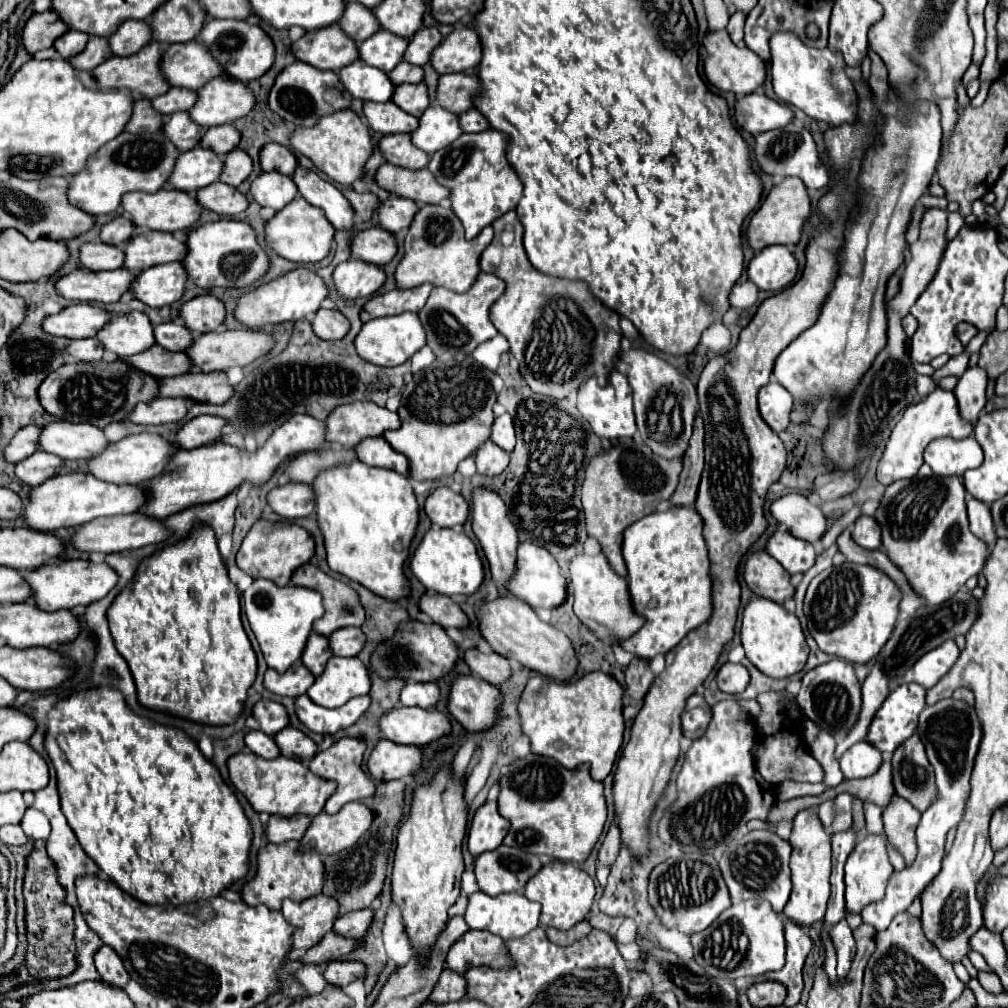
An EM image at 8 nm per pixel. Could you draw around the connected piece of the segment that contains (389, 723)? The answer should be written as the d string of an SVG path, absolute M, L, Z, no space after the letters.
M400 707L382 715L382 735L394 743L404 745L428 745L446 737L452 729L450 719L436 709Z

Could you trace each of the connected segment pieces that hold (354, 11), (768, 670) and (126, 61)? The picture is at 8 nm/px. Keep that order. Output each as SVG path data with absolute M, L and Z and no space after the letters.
M348 3L342 19L338 21L338 25L356 43L366 41L368 37L372 37L376 31L382 29L380 23L378 23L378 19L374 17L372 9L364 7L362 3Z
M764 597L752 599L744 613L742 613L742 629L740 629L740 639L746 649L746 657L768 677L774 679L784 679L794 673L800 673L806 665L810 647L806 643L806 637L802 633L800 621L794 613L786 611L782 605L772 603Z
M152 41L142 51L138 51L136 55L130 55L130 57L114 55L114 57L110 57L108 61L104 61L102 65L98 65L94 69L94 77L96 77L98 85L104 89L128 89L134 99L154 99L154 97L158 97L170 89L168 81L162 79L160 59L162 59L162 43Z

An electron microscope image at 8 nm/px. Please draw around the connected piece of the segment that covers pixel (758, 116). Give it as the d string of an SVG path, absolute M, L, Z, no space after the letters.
M762 93L746 95L736 103L736 123L748 133L764 133L772 129L782 129L794 119L794 111Z

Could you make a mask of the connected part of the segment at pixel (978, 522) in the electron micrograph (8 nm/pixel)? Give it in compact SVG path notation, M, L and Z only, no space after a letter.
M966 493L966 505L968 505L968 519L970 519L970 529L976 537L980 537L982 541L988 543L988 547L992 549L996 545L996 531L992 525L992 515L990 515L990 507L978 499L974 499L970 493Z

